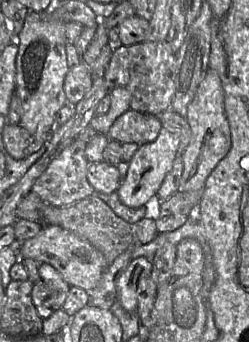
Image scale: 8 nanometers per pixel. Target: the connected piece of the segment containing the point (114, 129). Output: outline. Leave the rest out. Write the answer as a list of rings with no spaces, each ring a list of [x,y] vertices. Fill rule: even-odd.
[[[130,109],[115,120],[106,136],[121,143],[143,145],[155,141],[161,129],[158,116]]]

